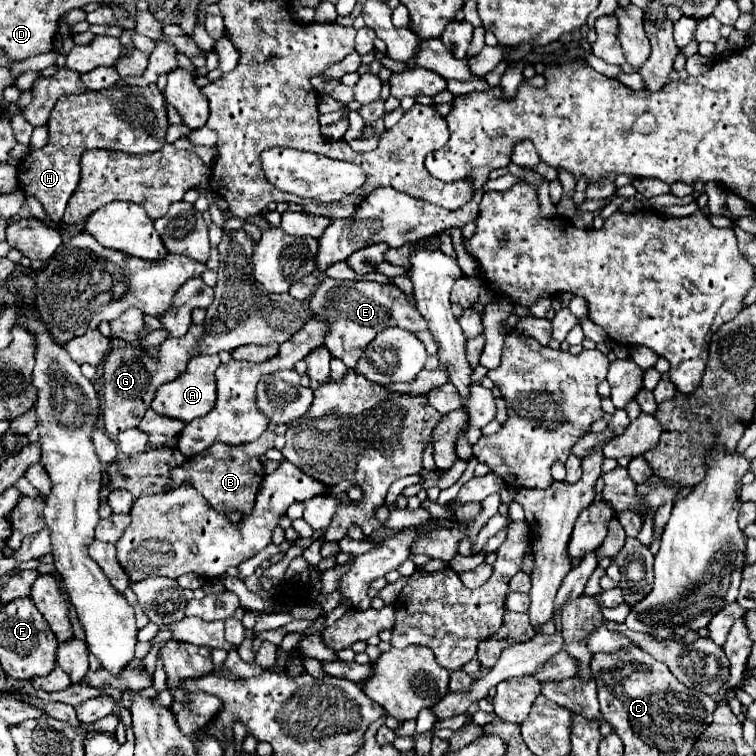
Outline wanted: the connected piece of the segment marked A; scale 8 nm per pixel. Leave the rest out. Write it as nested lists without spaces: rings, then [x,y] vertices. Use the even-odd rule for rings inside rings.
[[[218,354],[216,356],[194,356],[188,362],[188,368],[180,378],[176,378],[174,382],[168,382],[168,384],[164,384],[156,390],[156,396],[150,404],[152,410],[156,414],[180,420],[184,424],[192,422],[194,418],[200,418],[200,416],[208,414],[214,408],[214,402],[216,402],[214,372],[216,372],[218,366],[220,366],[220,356]]]

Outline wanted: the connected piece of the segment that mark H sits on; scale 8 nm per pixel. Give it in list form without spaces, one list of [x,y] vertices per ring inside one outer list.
[[[114,84],[100,92],[84,92],[60,96],[48,120],[48,144],[40,150],[30,150],[18,164],[18,184],[22,192],[38,198],[46,214],[54,222],[62,222],[64,208],[80,180],[80,156],[90,148],[118,150],[126,154],[156,152],[164,146],[166,136],[164,96],[156,84],[146,88]]]

